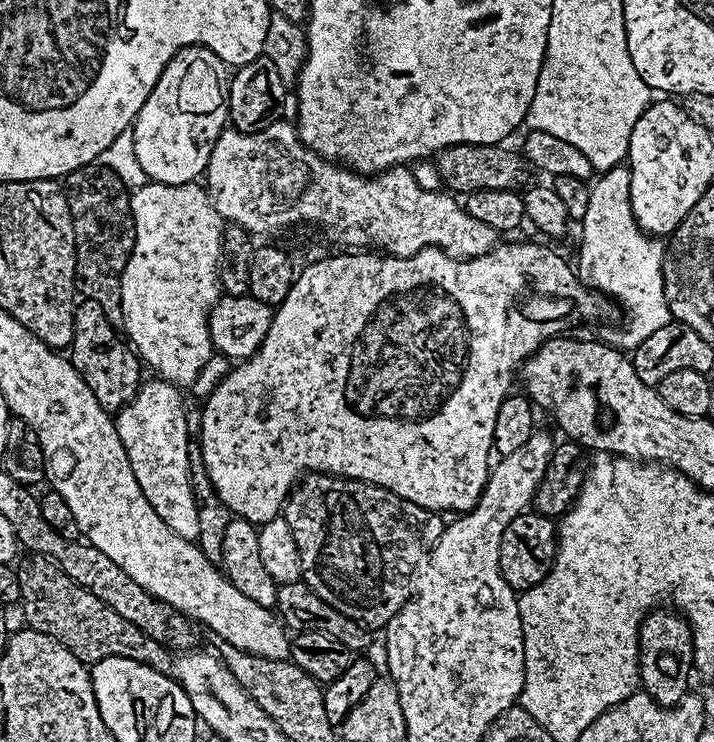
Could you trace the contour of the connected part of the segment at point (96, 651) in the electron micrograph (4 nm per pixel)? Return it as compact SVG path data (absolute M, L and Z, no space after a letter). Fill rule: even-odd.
M28 554L25 557L24 561L21 559L15 565L15 569L18 586L20 587L18 604L19 607L24 607L23 623L27 627L54 638L62 646L66 646L66 650L70 650L70 654L74 654L83 664L89 666L106 658L130 658L134 662L140 663L141 660L148 660L148 656L164 656L169 653L169 649L163 643L160 643L154 637L148 637L138 626L134 626L133 623L116 614L105 602L94 598L94 594L90 594L90 590L78 586L78 582L71 580L47 556Z

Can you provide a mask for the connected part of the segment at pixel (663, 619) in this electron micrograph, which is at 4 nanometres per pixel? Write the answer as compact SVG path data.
M653 610L640 624L640 688L655 704L672 708L689 695L688 675L693 675L692 629L675 611Z

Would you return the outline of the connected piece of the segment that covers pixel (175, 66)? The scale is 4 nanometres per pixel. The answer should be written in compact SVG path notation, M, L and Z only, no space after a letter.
M200 44L181 48L178 54L170 58L154 90L150 90L142 110L138 110L130 129L130 137L132 136L130 147L149 181L157 184L191 184L199 181L207 173L210 154L214 150L216 139L226 127L229 79L229 65L224 64L222 58L218 58L218 54Z

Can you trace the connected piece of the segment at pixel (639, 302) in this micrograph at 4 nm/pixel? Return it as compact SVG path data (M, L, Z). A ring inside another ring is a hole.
M617 166L615 168L609 168L601 171L599 175L595 177L594 183L590 188L589 206L587 207L586 216L582 221L582 227L580 229L582 229L580 232L580 268L578 264L578 275L580 279L588 285L589 289L595 290L597 293L603 294L605 297L607 297L606 295L613 296L613 298L616 299L622 307L624 307L624 312L628 315L628 332L610 333L609 336L606 336L607 343L611 344L612 347L621 350L634 350L639 346L639 344L646 342L646 338L650 334L654 334L654 330L658 330L662 326L666 326L670 323L672 320L672 311L668 309L668 303L664 297L664 253L666 248L659 239L647 235L636 225L636 219L634 218L632 207L630 206L630 174L628 173L627 167Z

